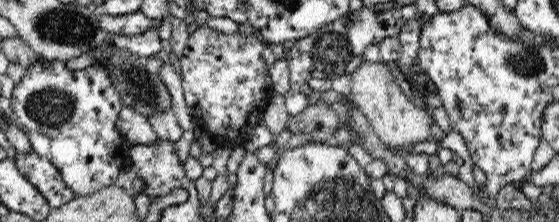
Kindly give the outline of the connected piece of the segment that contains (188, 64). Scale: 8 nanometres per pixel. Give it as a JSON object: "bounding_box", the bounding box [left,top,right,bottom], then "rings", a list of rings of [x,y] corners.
{"bounding_box":[180,25,272,149],"rings":[[[203,25],[189,36],[186,48],[180,57],[184,97],[193,111],[193,123],[201,127],[204,135],[213,136],[217,147],[227,146],[233,149],[243,146],[249,132],[263,124],[264,109],[272,94],[270,88],[265,86],[268,65],[263,58],[263,51],[265,51],[263,41],[257,34],[250,37],[243,37],[239,32],[224,35]]]}

